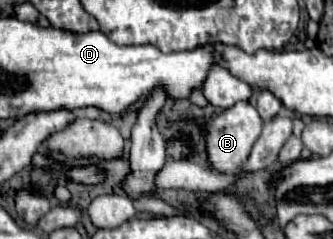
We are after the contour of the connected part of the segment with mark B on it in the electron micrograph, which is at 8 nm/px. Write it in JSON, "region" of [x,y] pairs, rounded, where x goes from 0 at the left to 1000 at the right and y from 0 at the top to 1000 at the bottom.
{"region":[[[715,427],[709,444],[673,460],[667,477],[613,502],[601,536],[613,544],[613,577],[619,577],[619,644],[625,644],[631,703],[661,728],[715,736],[751,653],[757,603],[775,586],[775,561],[787,552],[787,519],[793,519],[787,494],[775,485],[769,452],[751,427]]]}

